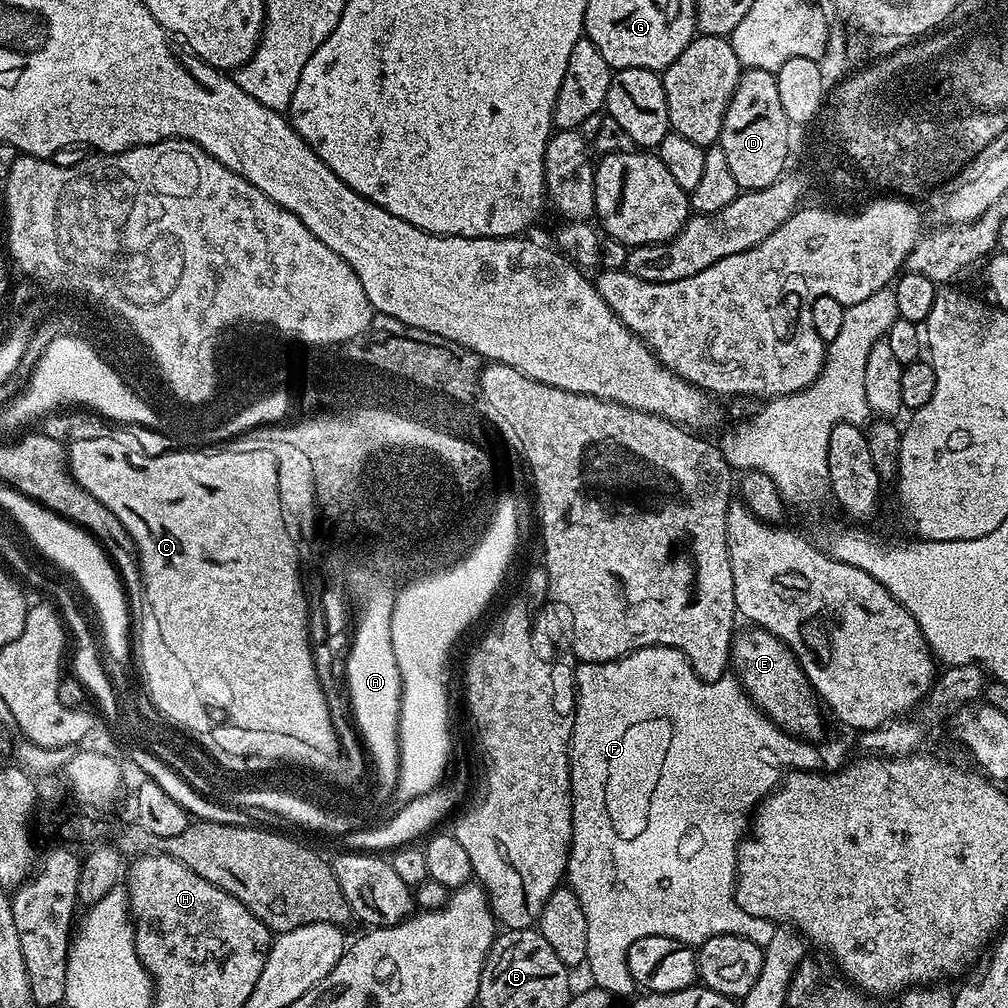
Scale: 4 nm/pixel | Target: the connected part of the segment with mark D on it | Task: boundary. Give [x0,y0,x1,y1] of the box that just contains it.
[718,68,790,190]

